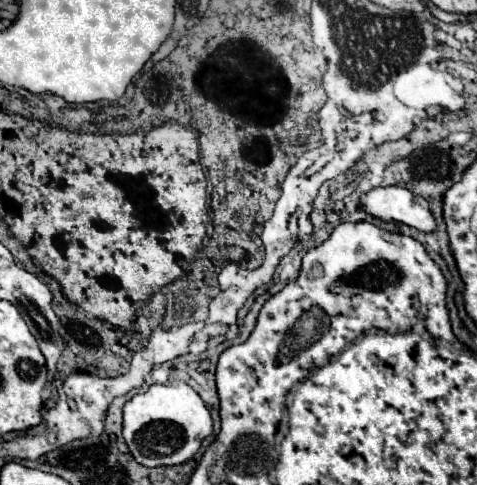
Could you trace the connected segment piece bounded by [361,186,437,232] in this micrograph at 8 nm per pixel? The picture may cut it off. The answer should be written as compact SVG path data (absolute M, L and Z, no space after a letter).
M403 186L373 188L361 200L361 206L375 218L395 220L413 226L421 232L433 232L437 228L431 210L415 200L415 196Z

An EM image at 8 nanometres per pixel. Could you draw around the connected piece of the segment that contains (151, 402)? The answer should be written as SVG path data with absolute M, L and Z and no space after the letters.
M185 382L153 384L147 392L135 394L123 408L125 442L133 458L149 468L189 462L211 432L213 420L203 398Z

